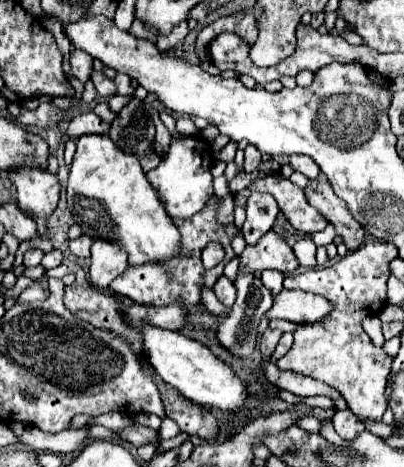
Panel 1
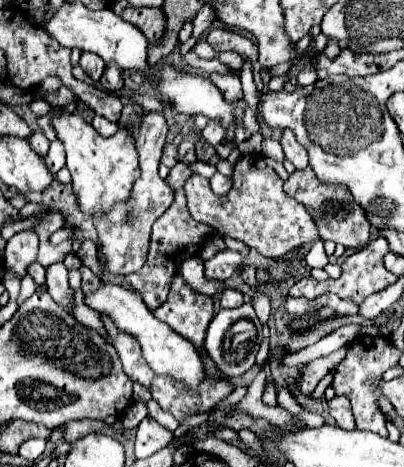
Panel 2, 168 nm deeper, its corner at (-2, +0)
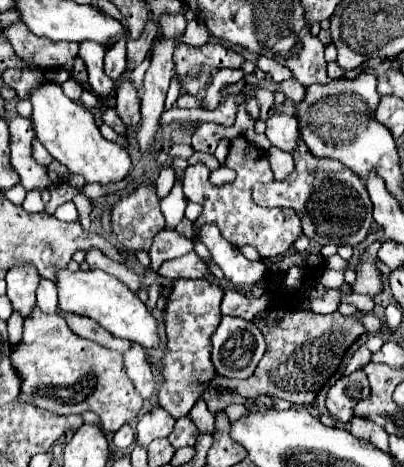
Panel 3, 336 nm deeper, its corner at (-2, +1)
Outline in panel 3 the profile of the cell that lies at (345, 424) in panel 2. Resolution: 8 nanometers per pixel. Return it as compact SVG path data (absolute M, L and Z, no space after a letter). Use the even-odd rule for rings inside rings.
M362 370L352 372L350 376L338 380L326 394L326 408L330 416L338 422L350 422L354 416L354 408L360 400L368 396L368 380Z

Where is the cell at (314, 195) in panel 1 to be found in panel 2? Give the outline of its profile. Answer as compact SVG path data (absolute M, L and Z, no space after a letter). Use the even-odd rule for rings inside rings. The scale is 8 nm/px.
M308 167L308 169L300 169L294 171L286 181L284 181L284 193L288 193L292 199L296 199L298 203L302 203L308 213L312 215L312 219L316 221L320 239L330 239L334 243L340 243L344 247L364 247L368 243L370 237L370 223L364 217L364 209L360 209L360 205L356 205L356 201L352 201L352 195L348 193L348 189L344 189L342 185L328 185L322 183L316 173Z

